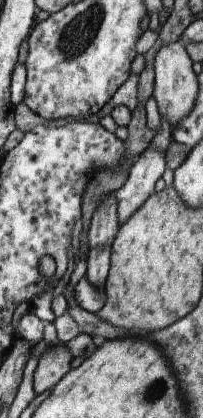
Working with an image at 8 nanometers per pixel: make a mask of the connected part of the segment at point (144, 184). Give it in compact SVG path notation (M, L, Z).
M151 144L140 154L139 160L132 164L127 182L121 189L113 192L118 198L121 225L151 196L165 167L165 151Z

